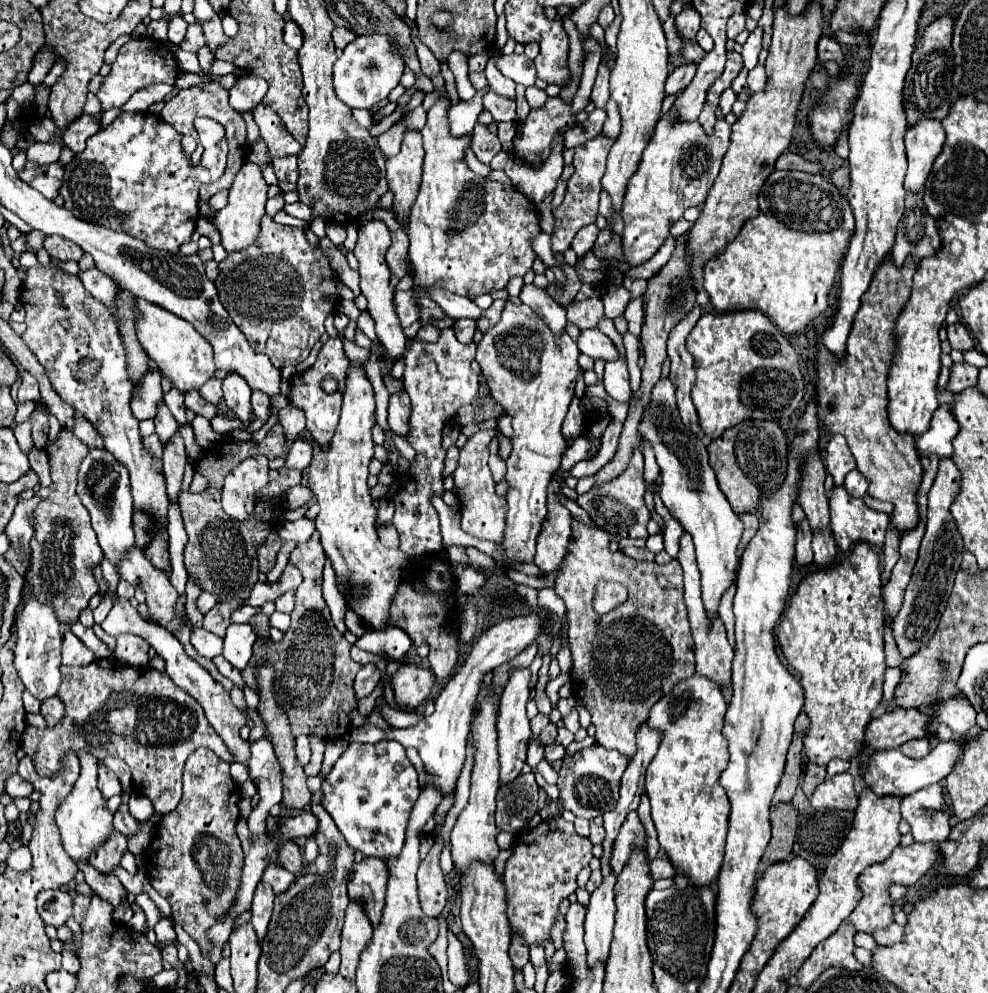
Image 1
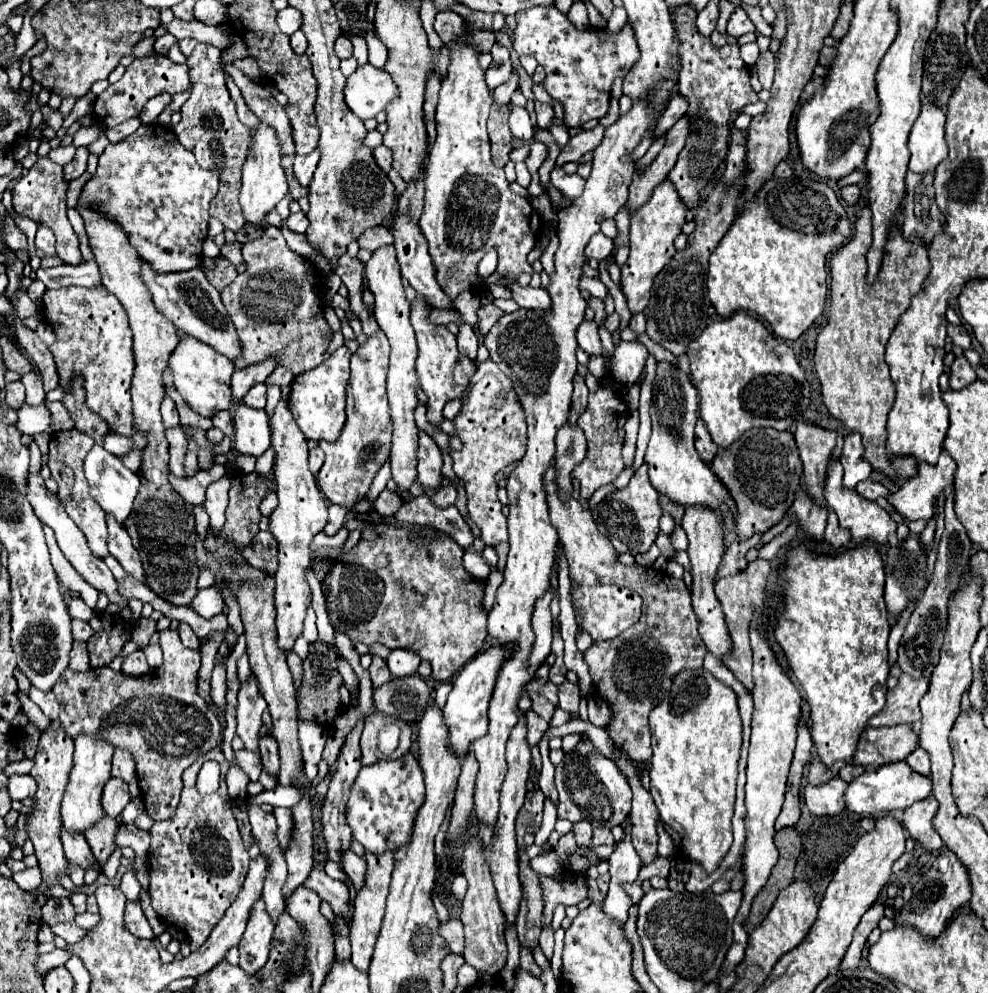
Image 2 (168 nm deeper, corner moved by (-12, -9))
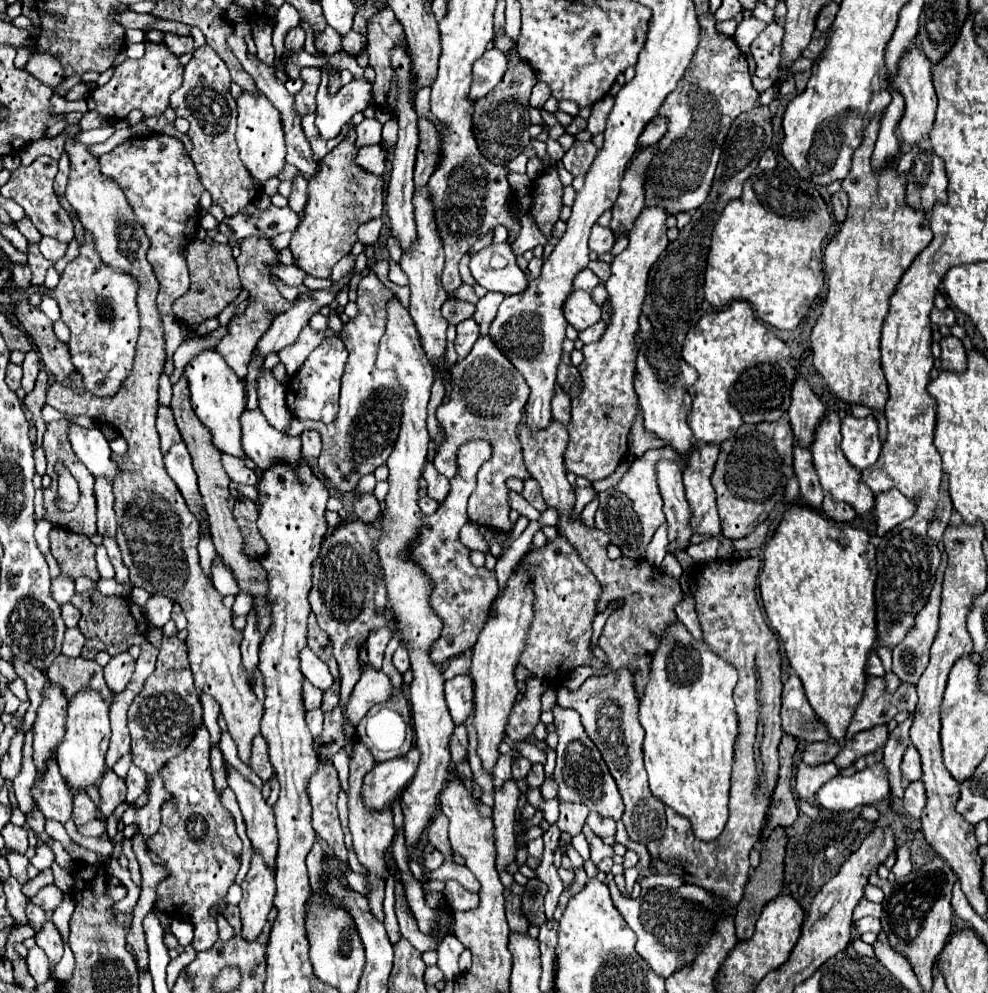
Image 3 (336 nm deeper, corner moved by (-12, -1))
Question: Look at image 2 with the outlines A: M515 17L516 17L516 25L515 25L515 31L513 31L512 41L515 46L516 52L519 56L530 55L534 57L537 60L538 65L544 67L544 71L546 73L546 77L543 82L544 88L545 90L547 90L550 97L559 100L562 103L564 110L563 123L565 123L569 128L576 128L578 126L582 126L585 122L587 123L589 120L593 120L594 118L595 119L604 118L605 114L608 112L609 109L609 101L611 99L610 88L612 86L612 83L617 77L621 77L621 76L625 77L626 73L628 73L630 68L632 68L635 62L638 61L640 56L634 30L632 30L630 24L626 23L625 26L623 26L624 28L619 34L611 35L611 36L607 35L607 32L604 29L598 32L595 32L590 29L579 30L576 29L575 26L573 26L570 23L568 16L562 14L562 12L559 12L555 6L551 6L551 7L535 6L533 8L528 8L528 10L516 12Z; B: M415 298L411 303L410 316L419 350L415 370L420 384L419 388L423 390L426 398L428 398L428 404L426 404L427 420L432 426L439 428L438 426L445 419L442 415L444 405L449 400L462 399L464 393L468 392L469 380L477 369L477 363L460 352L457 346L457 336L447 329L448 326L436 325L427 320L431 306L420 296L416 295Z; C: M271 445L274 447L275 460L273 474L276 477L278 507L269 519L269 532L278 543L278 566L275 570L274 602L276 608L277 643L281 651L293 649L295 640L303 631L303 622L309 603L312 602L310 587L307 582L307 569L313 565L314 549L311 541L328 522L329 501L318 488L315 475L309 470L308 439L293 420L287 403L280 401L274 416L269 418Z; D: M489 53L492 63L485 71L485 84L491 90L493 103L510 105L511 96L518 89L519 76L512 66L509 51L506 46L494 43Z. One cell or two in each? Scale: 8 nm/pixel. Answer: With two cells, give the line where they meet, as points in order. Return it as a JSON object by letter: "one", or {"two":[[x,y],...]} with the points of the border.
{"A":"one","B":"one","C":"one","D":{"two":[[514,70],[505,82],[496,86],[491,91]]}}

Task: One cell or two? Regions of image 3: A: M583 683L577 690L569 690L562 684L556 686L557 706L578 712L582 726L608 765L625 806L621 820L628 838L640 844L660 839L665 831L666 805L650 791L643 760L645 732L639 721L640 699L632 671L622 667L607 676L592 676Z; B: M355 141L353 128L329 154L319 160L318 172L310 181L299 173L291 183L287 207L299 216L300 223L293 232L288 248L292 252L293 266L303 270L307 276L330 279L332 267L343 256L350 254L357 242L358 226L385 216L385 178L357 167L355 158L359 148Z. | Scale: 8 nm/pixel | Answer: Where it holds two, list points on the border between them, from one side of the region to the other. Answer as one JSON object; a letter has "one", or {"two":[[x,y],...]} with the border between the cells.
{"A":"one","B":{"two":[[308,180],[306,185],[307,201],[303,210],[303,218],[300,222]]}}

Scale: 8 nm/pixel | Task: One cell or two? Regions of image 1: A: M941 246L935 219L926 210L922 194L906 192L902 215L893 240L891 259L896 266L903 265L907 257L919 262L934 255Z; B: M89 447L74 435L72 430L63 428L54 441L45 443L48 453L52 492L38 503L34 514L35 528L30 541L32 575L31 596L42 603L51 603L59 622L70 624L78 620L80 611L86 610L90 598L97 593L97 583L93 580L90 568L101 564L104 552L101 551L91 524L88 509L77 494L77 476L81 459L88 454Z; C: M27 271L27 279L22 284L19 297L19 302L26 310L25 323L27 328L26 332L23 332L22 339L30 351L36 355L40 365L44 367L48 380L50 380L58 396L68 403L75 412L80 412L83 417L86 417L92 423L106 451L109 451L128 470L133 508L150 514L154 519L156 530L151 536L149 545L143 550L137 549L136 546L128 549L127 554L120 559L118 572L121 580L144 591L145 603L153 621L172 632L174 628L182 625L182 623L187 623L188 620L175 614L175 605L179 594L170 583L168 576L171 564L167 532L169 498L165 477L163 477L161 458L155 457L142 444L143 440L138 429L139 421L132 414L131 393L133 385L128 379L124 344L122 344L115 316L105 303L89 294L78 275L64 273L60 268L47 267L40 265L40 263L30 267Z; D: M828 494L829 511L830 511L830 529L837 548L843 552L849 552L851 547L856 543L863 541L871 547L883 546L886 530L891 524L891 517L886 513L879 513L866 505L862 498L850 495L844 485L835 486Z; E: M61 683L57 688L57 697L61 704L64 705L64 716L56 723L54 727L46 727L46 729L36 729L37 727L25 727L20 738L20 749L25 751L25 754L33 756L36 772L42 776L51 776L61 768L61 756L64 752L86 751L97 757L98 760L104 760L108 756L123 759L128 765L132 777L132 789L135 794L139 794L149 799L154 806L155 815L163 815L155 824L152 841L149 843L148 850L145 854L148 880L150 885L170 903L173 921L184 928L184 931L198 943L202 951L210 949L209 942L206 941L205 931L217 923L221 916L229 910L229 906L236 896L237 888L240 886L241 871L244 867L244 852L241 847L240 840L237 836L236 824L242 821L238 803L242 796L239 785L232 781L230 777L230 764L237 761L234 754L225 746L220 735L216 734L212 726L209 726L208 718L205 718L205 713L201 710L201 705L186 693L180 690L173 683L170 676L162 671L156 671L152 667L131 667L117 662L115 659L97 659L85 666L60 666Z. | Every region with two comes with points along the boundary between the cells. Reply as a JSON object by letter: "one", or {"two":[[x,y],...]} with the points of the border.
{"A":"one","B":"one","C":{"two":[[143,550],[143,554],[167,575]]},"D":"one","E":{"two":[[229,764],[206,746],[196,748],[184,761],[179,801],[170,812],[163,815]]}}

